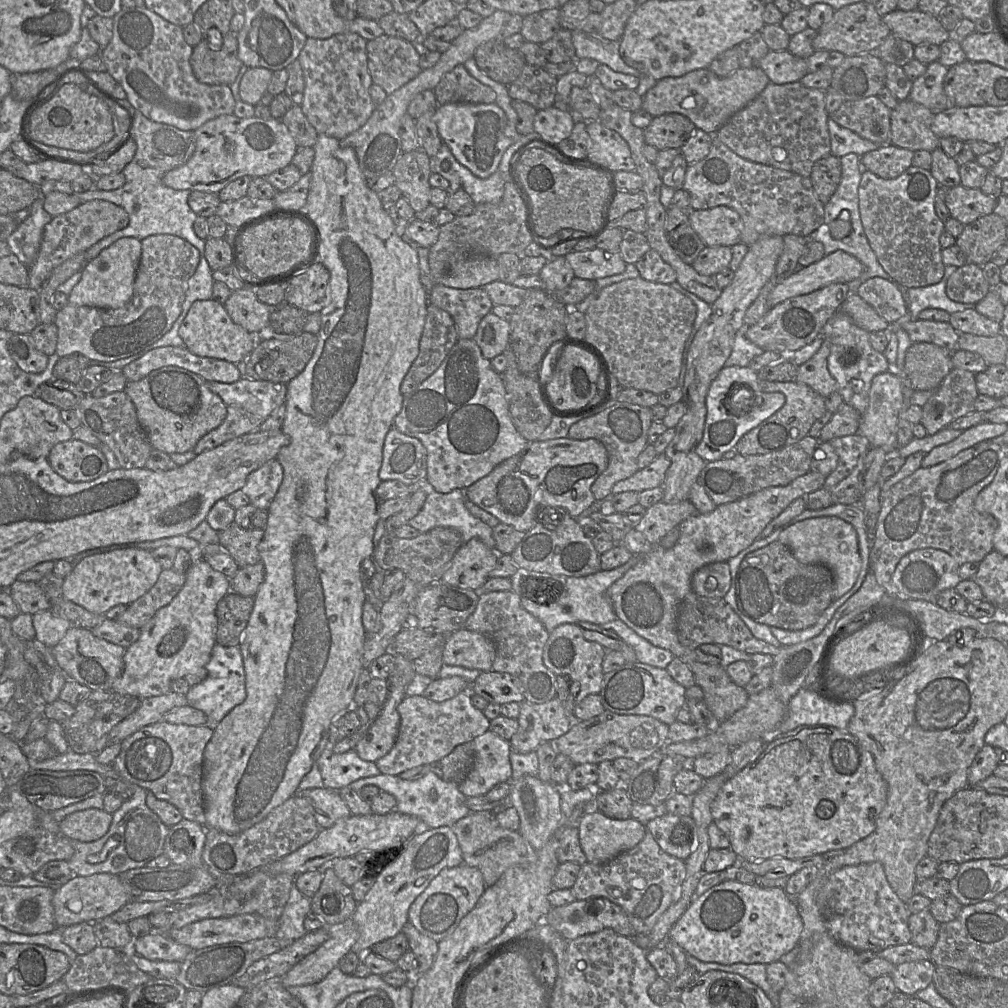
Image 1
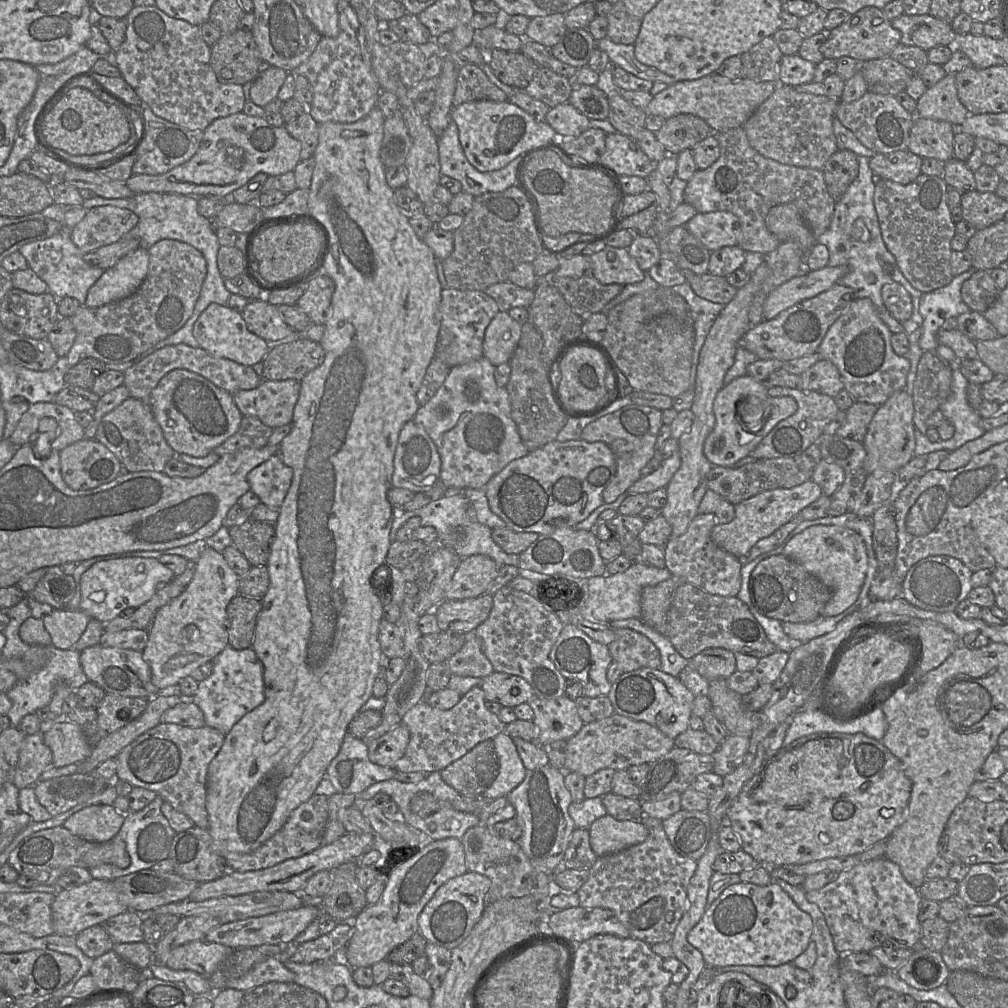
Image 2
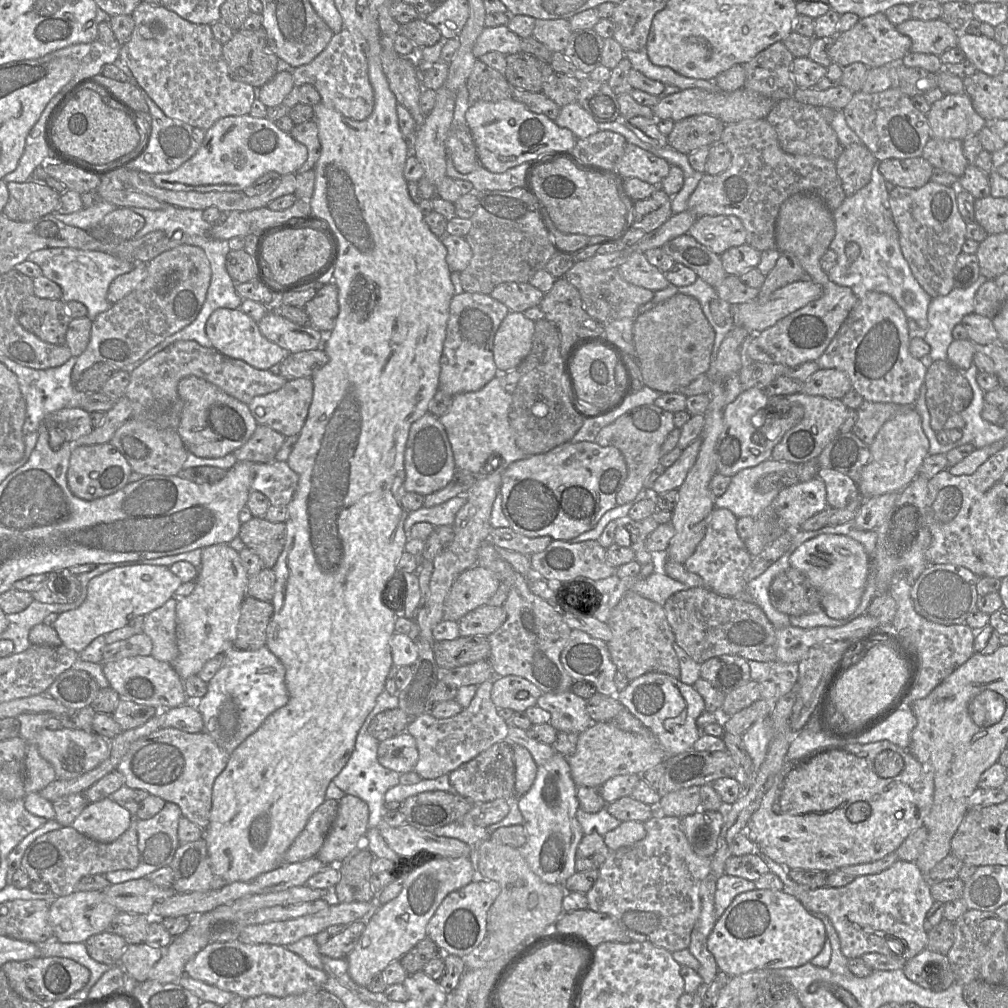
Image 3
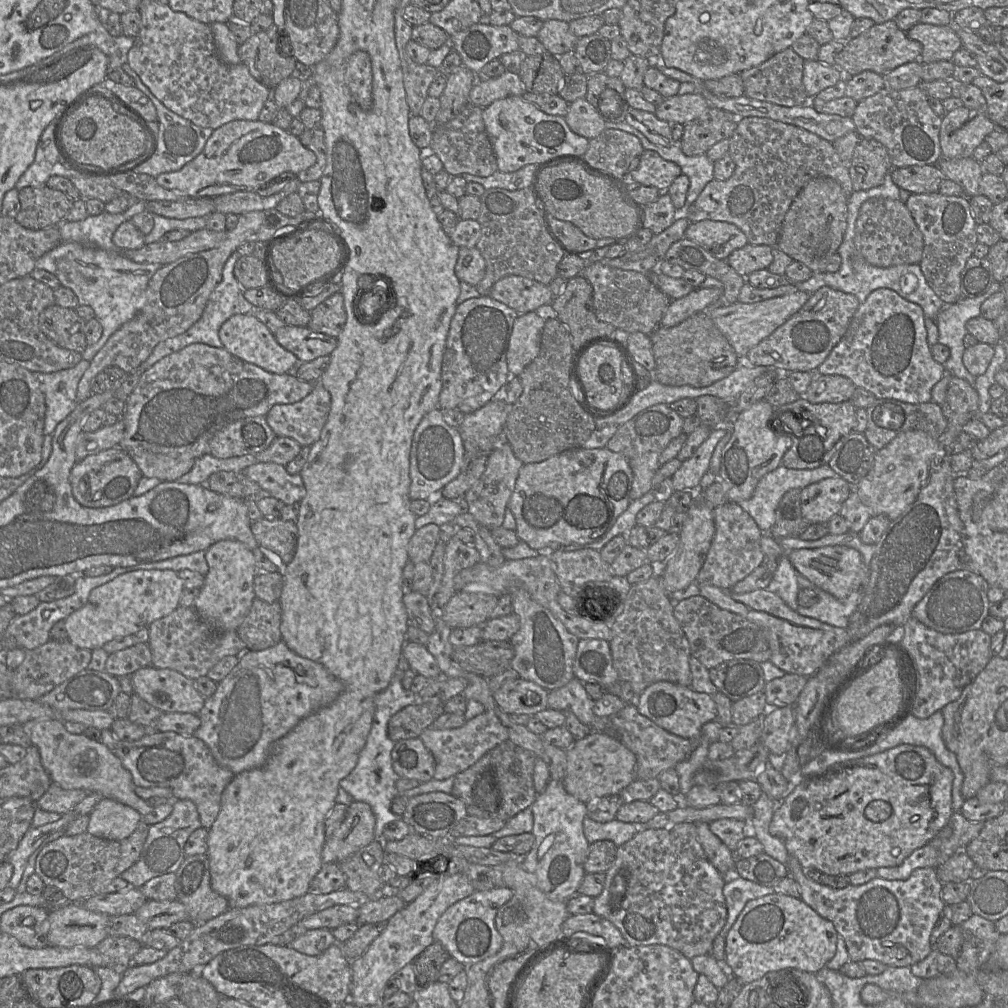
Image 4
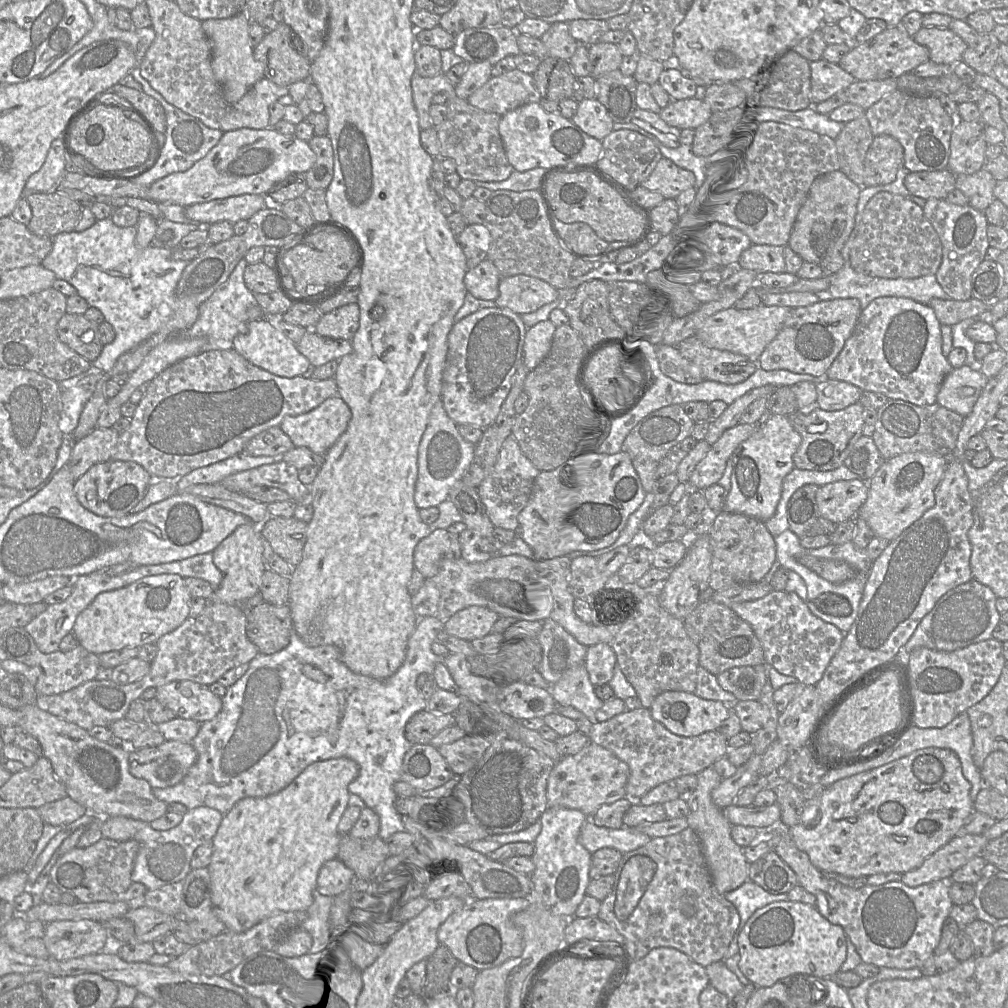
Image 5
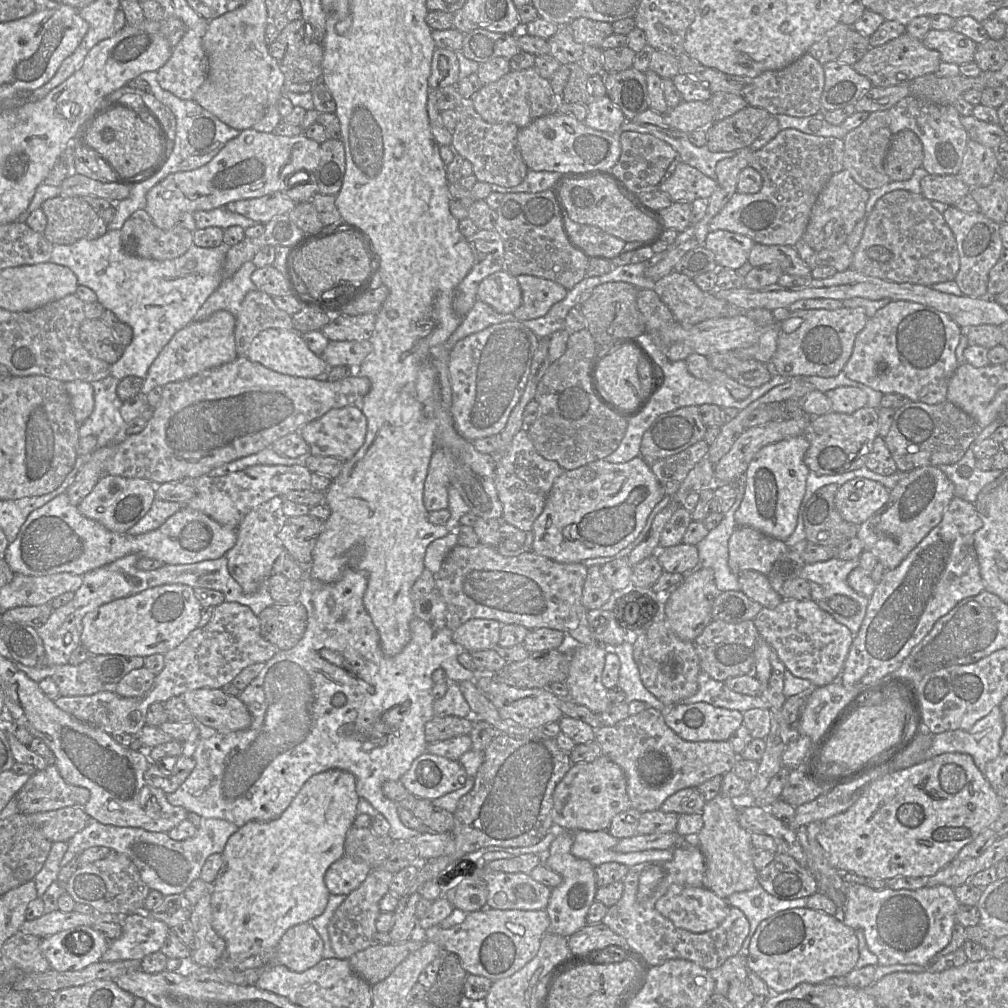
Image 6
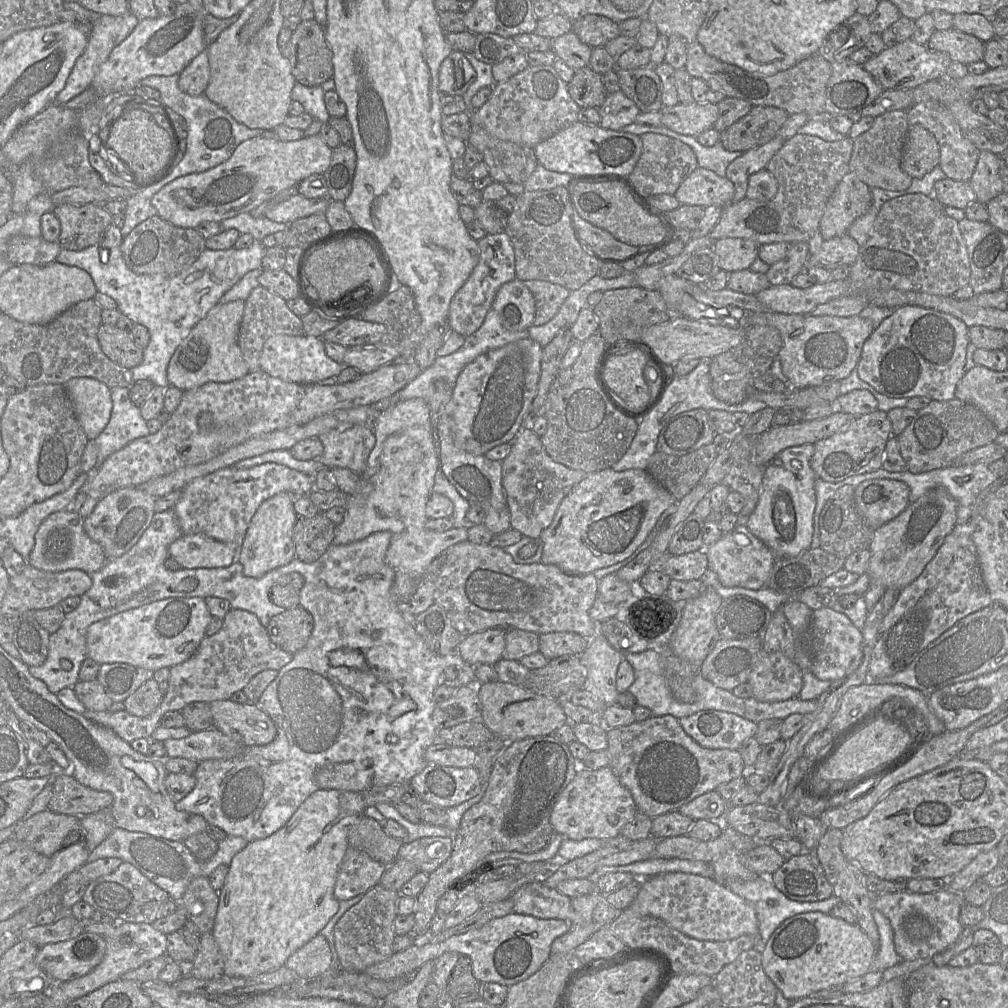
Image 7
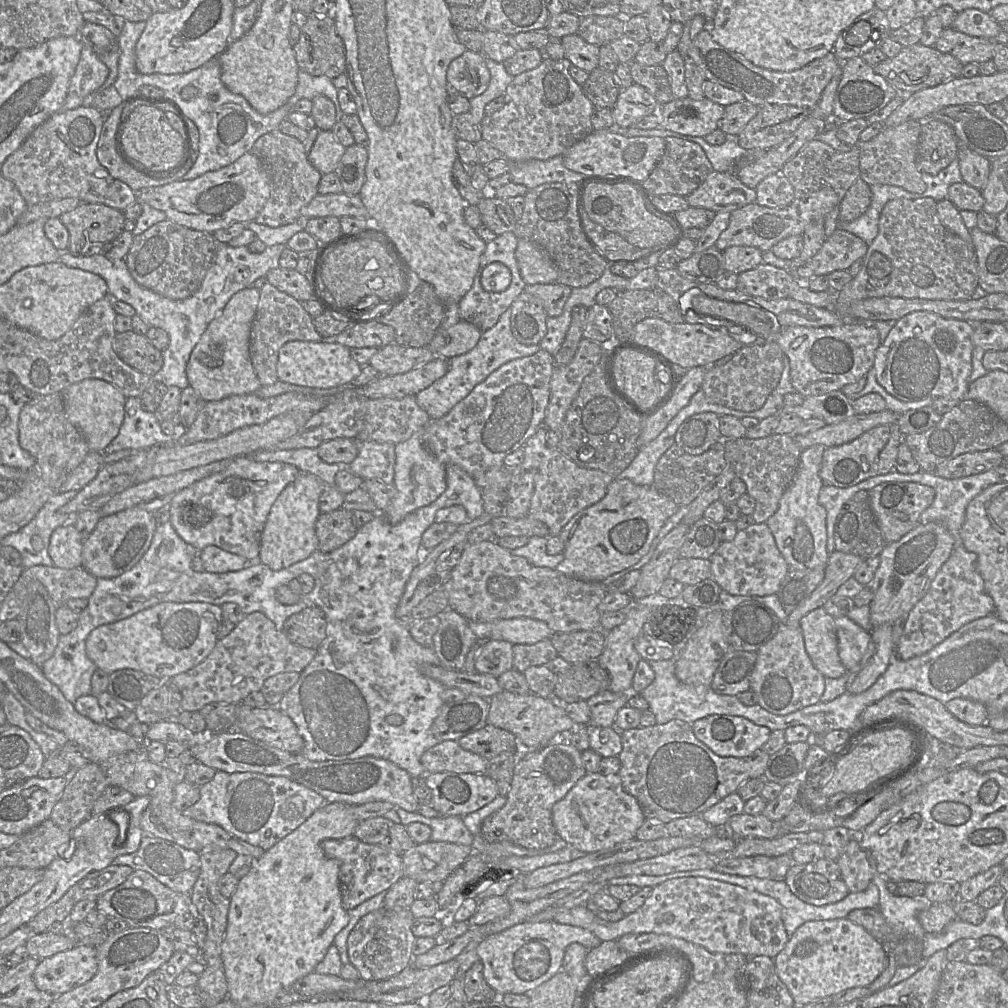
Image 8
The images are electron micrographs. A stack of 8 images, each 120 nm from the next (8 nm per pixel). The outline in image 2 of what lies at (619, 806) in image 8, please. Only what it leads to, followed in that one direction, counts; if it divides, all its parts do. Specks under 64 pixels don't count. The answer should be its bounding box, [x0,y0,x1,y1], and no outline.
[564,713,674,777]

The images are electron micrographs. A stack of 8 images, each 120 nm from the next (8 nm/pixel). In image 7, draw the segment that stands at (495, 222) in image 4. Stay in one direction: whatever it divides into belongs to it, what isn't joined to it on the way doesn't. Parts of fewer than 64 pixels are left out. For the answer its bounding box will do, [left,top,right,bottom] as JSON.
[504,185,603,291]

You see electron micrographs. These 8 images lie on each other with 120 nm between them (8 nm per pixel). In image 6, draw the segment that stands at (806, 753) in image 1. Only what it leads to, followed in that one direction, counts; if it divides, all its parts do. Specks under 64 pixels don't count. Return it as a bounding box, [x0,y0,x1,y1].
[818,753,1005,880]

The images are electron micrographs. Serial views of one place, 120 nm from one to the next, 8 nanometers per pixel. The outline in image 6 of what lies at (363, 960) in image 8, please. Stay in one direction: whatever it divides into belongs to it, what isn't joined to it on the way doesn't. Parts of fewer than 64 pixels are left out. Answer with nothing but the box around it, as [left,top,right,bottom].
[328,869,393,960]

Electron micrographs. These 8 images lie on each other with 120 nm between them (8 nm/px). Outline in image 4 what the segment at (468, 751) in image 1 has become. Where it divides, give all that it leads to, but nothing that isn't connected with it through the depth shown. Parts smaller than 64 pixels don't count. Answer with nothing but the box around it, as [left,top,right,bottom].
[452,739,538,821]

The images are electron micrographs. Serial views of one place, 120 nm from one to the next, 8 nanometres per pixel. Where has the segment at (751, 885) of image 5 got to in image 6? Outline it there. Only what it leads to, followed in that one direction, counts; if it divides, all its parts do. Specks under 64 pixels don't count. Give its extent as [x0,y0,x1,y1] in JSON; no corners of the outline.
[726,883,808,936]

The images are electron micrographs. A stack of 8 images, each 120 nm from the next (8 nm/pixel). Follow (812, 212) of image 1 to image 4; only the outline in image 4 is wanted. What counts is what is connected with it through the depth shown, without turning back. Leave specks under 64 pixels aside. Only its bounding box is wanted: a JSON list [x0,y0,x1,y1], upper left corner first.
[681,116,853,246]

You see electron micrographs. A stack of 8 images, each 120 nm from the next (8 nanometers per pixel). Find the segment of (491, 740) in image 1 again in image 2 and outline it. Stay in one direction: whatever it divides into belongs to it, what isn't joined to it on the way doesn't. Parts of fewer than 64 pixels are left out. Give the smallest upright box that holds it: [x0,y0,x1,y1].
[483,733,527,797]

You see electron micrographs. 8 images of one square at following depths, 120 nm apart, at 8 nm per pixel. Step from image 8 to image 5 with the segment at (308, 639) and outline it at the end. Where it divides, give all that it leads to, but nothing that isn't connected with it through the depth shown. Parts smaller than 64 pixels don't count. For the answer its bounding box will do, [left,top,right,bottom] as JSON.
[246,602,293,654]

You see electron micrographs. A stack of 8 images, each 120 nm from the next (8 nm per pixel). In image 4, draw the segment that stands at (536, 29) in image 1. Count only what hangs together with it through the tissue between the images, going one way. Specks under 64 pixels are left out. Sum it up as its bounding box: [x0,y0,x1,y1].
[536,20,578,57]

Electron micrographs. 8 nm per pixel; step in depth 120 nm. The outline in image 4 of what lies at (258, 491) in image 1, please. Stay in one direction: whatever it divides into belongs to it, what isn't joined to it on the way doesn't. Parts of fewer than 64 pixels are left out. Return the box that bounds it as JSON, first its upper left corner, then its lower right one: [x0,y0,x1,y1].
[242,462,305,505]

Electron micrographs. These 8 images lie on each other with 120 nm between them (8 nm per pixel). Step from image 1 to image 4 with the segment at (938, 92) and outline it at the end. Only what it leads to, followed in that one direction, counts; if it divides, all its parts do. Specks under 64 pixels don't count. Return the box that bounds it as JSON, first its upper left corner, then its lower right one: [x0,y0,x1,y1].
[939,106,996,158]

